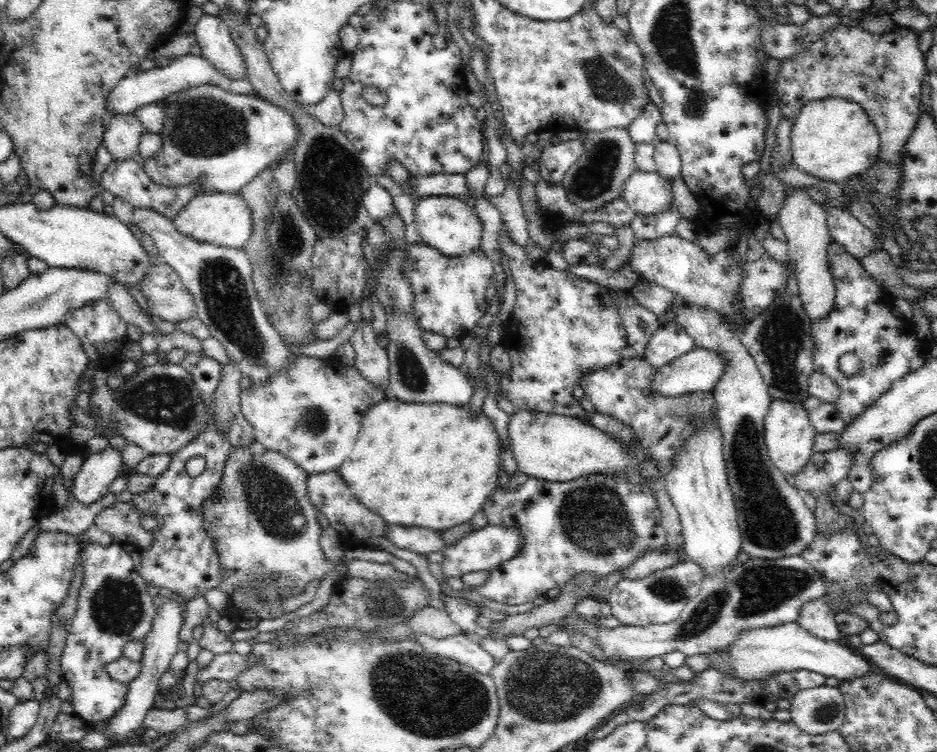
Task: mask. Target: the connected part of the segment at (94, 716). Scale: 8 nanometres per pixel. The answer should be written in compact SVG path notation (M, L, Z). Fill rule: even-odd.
M83 541L79 553L82 565L82 585L61 654L61 676L72 688L70 699L74 714L88 724L112 719L124 704L127 684L104 673L102 664L120 658L122 646L128 640L140 640L150 632L156 605L148 593L147 584L135 572L134 560L122 545L112 542L103 546Z

